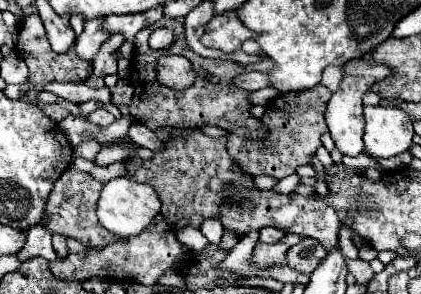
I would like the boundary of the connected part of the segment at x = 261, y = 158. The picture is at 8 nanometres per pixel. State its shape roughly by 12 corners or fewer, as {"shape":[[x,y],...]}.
{"shape":[[323,84],[281,94],[267,140],[231,134],[227,152],[249,176],[285,178],[327,132]]}

